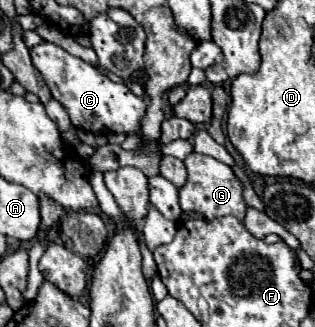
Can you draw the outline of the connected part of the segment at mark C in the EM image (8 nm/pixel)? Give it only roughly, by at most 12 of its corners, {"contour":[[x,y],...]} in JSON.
{"contour":[[42,42],[32,64],[72,126],[92,134],[140,134],[146,102],[130,80]]}

